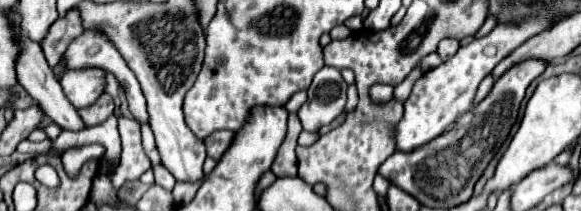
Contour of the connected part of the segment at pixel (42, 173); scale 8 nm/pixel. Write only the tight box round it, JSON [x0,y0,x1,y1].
[35,166,59,188]

